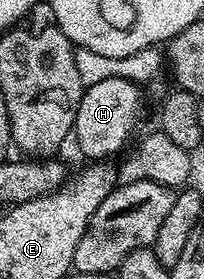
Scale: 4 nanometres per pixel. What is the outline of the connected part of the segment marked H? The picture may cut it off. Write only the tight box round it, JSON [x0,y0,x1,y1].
[71,77,141,161]

